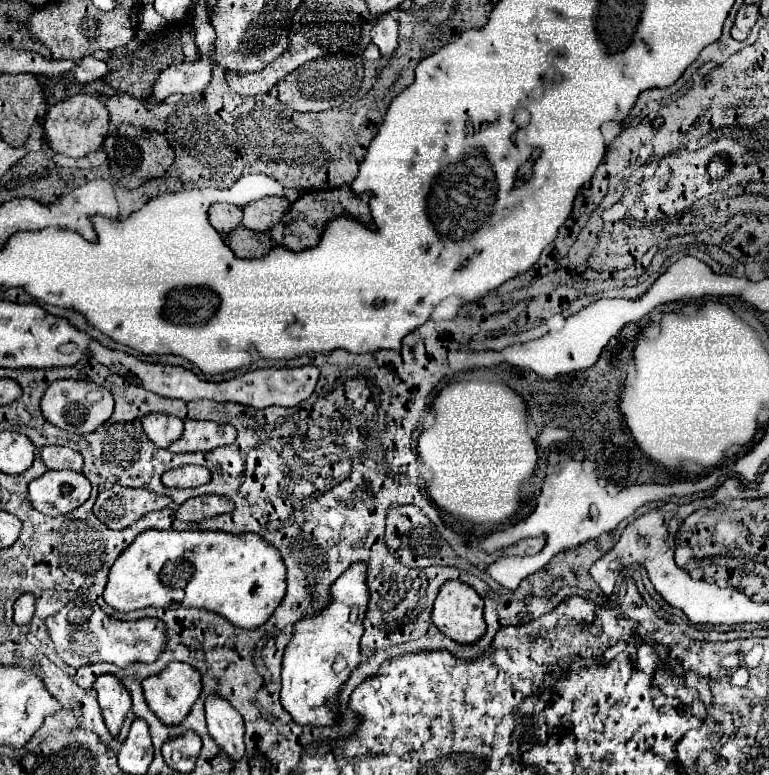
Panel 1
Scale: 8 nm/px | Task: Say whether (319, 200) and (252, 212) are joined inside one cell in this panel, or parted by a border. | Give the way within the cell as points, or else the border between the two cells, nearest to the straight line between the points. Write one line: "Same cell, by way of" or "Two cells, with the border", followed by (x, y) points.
Two cells, with the border (270, 232), (271, 228), (274, 228), (283, 219), (283, 216), (286, 215), (288, 211), (290, 211), (292, 203)

